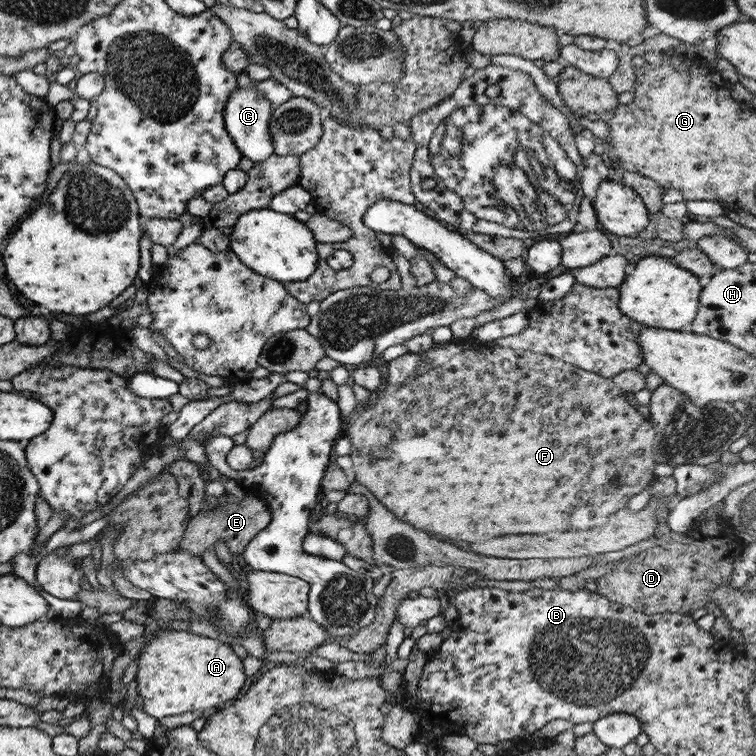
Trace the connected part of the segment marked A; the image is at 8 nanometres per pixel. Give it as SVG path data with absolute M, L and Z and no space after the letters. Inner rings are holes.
M159 631L140 648L136 661L134 679L142 711L156 719L184 712L212 712L233 701L248 686L241 658L230 645L191 631Z

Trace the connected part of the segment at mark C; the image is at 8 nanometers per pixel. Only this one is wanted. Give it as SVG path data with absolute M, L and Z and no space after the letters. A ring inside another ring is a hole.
M235 88L224 104L224 126L227 135L231 137L240 156L246 156L254 162L266 159L272 152L272 142L269 135L269 120L273 104L265 100L259 90L251 88Z

